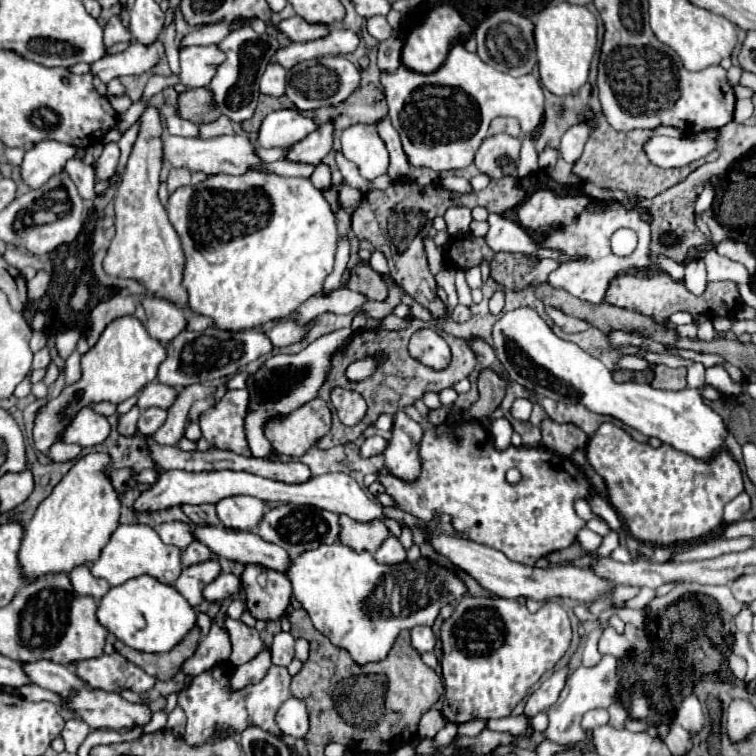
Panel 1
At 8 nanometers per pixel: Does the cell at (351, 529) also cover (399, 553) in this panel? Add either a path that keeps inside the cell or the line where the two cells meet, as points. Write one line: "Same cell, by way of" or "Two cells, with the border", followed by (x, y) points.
Two cells, with the border (372, 553), (375, 553), (381, 547), (381, 544), (383, 544), (383, 542), (391, 535)

